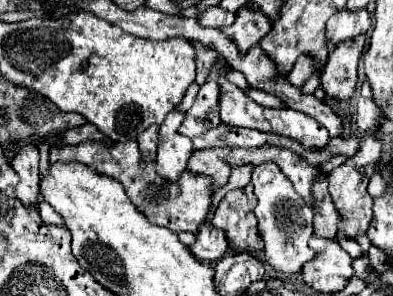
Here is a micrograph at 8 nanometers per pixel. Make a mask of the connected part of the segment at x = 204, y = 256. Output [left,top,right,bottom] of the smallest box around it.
[189,222,227,262]

